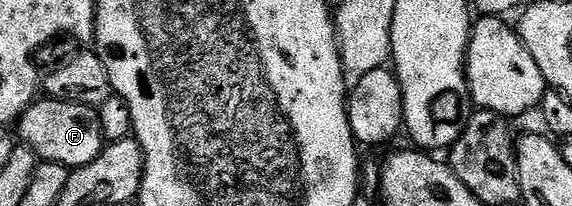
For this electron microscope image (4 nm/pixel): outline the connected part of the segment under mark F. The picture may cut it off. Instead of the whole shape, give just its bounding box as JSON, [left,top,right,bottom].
[18,97,105,168]

